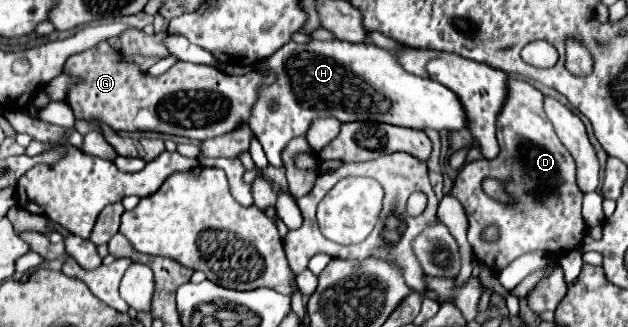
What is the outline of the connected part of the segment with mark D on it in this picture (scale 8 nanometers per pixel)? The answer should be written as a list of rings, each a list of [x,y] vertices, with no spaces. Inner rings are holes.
[[[510,78],[510,98],[498,116],[498,144],[500,152],[494,160],[466,164],[452,188],[452,194],[466,210],[468,242],[478,260],[496,274],[518,256],[534,250],[542,250],[552,258],[576,250],[588,234],[582,218],[584,194],[576,184],[576,164],[544,112],[542,92],[524,80]],[[484,178],[500,180],[512,202],[504,204],[490,198],[482,190]],[[488,226],[498,228],[494,242],[484,240]]]

